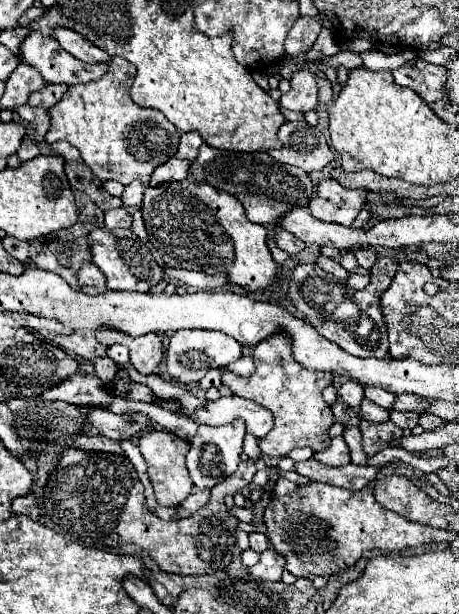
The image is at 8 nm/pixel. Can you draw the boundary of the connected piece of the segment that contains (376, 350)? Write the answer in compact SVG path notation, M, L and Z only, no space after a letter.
M377 258L375 278L361 292L347 288L341 280L329 276L317 264L299 264L293 272L289 298L305 320L327 340L339 344L345 352L359 358L387 358L387 326L379 308L379 296L389 288L397 270L395 258Z

